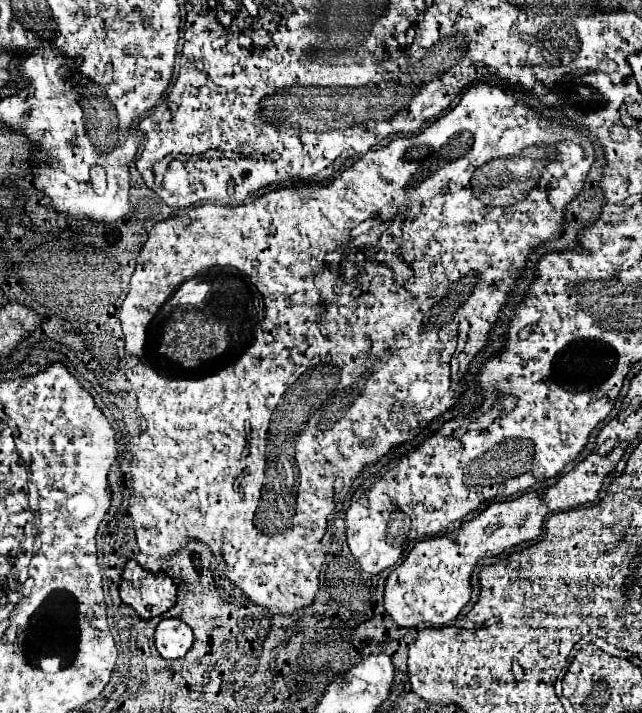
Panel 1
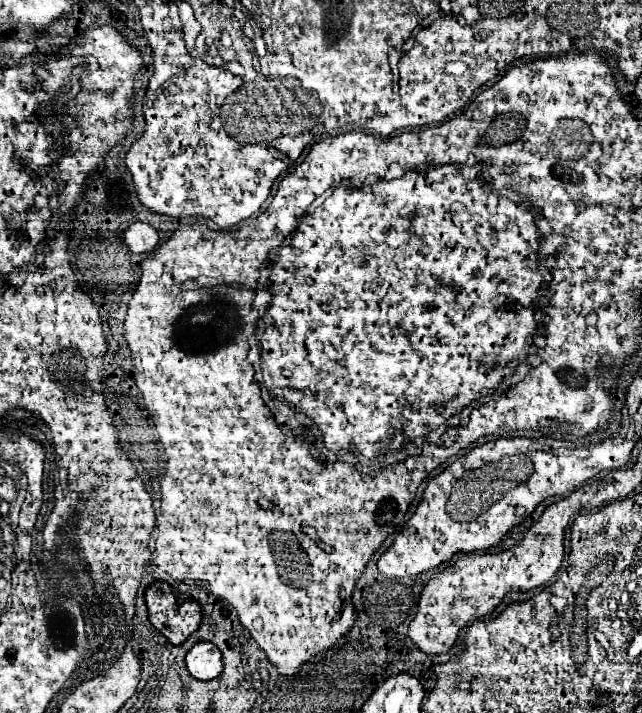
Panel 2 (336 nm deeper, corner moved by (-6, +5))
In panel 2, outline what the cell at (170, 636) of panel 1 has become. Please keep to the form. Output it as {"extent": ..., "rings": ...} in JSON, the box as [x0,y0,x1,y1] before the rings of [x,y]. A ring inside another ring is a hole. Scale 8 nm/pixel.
{"extent":[185,643,223,681],"rings":[[[195,643],[193,649],[185,657],[187,669],[195,679],[201,681],[211,681],[221,677],[223,673],[223,661],[221,661],[221,651],[213,643]]]}

